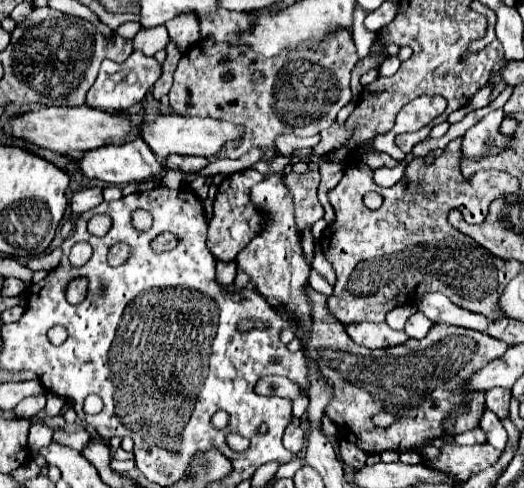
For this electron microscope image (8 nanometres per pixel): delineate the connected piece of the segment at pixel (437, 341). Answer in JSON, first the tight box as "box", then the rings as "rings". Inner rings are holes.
{"box":[308,289,508,455],"rings":[[[314,289],[308,291],[312,303],[314,303],[314,335],[310,335],[310,357],[318,359],[318,367],[322,367],[322,373],[334,383],[334,399],[330,401],[330,407],[326,407],[326,415],[336,423],[338,435],[346,441],[352,441],[358,449],[366,451],[368,455],[380,455],[384,451],[412,451],[422,445],[428,445],[434,439],[440,439],[442,435],[456,435],[470,429],[476,429],[480,425],[482,413],[484,413],[484,391],[468,393],[464,391],[464,383],[486,363],[498,359],[508,349],[506,343],[490,337],[488,333],[454,327],[454,325],[434,325],[430,333],[424,339],[408,339],[404,345],[390,347],[390,349],[366,349],[356,345],[348,335],[342,323],[334,323],[332,315],[326,315],[324,301],[326,297],[322,293],[316,293]],[[376,413],[392,413],[396,421],[390,427],[378,427],[372,423],[372,417]]]}

